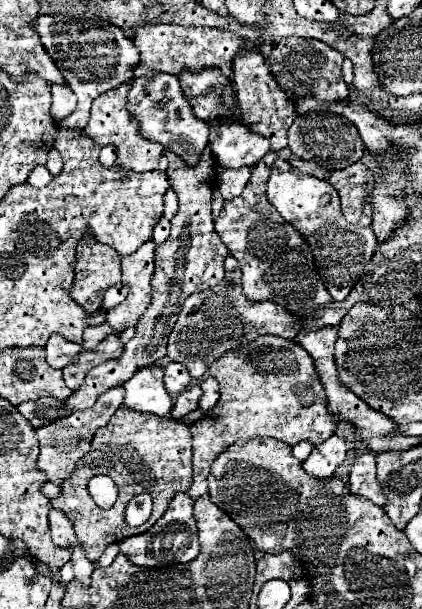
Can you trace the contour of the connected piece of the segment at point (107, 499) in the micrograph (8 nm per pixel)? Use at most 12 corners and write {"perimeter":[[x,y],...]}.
{"perimeter":[[94,476],[88,490],[94,502],[110,508],[118,496],[114,480]]}

